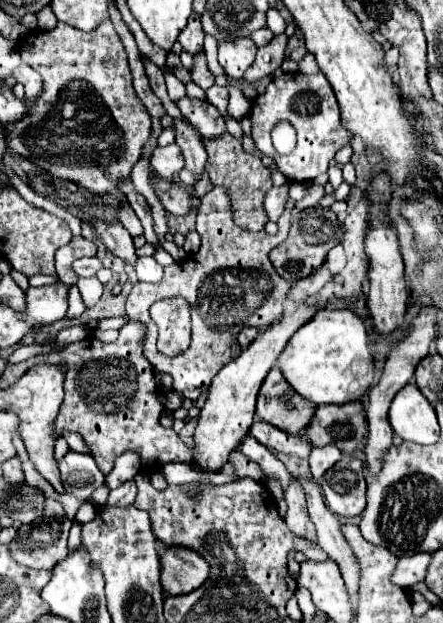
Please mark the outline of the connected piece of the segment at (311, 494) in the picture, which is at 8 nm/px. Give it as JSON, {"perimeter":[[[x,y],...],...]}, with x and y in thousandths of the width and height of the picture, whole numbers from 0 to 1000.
{"perimeter":[[[666,766],[666,769],[675,772],[675,778],[688,788],[693,817],[716,846],[720,878],[743,891],[743,897],[752,897],[765,907],[783,949],[792,955],[792,971],[801,974],[810,968],[810,958],[806,958],[810,907],[801,907],[801,894],[792,894],[792,881],[783,881],[783,868],[774,865],[774,856],[765,849],[765,833],[734,814],[729,795],[725,795],[725,778],[716,772],[679,769],[679,766]]]}

